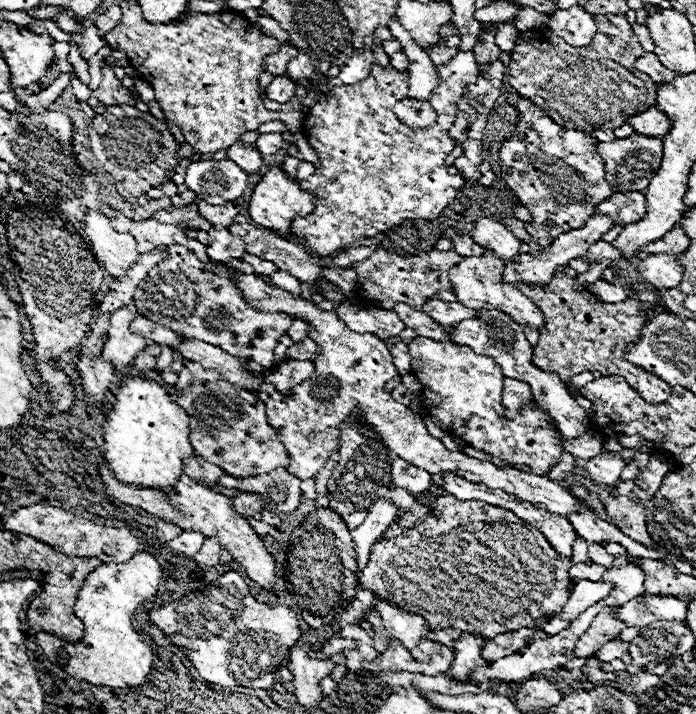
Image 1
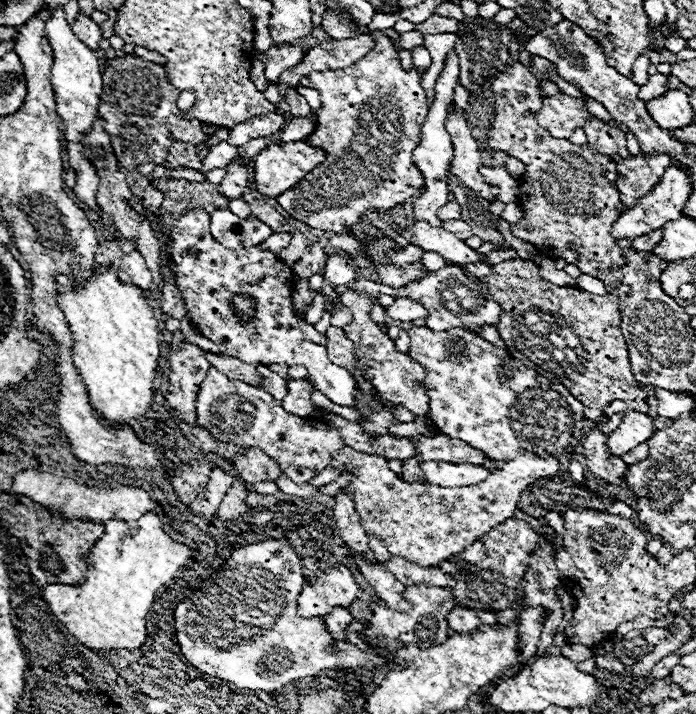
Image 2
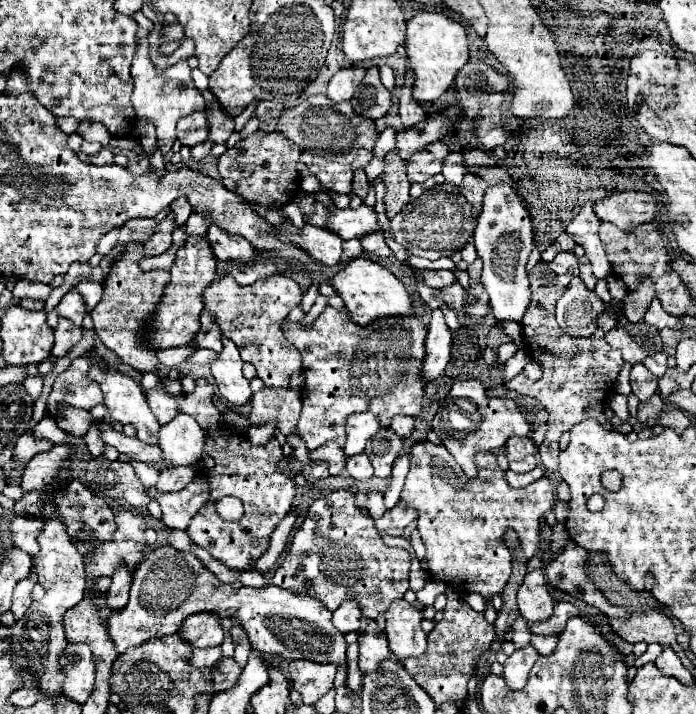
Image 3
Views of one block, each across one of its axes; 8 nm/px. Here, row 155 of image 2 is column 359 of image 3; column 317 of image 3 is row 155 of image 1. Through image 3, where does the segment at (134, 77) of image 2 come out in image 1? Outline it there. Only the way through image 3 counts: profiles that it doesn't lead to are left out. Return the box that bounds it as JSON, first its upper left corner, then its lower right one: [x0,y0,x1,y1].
[102,106,178,198]

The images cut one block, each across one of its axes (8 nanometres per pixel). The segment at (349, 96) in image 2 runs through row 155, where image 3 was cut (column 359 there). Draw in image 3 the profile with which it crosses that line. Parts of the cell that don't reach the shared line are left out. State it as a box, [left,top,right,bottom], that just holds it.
[282,306,428,452]

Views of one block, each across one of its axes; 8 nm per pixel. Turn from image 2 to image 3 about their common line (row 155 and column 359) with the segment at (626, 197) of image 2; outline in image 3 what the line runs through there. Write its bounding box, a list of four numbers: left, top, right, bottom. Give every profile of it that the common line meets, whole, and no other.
[360,618,390,672]

